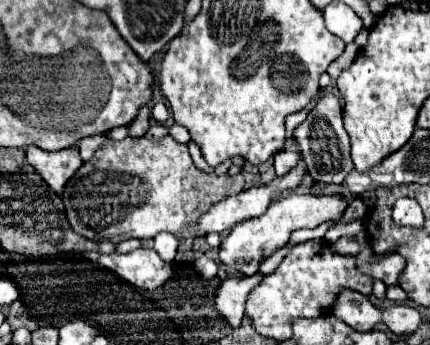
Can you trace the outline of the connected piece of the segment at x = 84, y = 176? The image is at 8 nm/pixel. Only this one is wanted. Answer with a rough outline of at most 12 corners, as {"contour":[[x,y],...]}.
{"contour":[[171,136],[107,140],[67,182],[101,242],[177,238],[243,174],[195,168]]}

